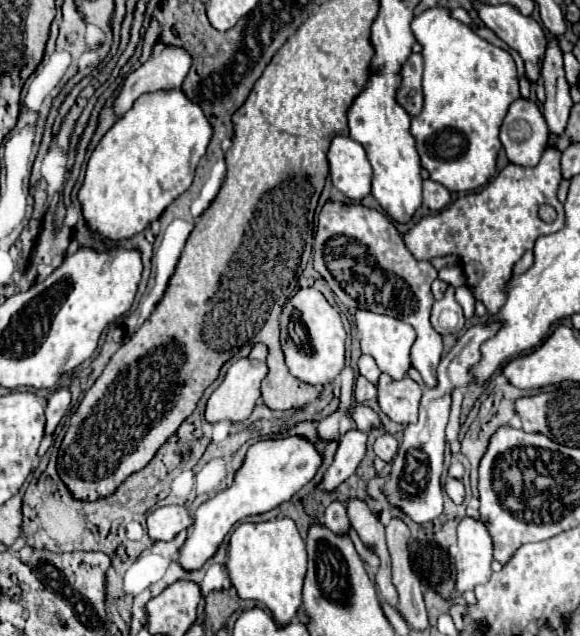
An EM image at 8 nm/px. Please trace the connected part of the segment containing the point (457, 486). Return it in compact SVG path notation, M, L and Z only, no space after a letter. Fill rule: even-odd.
M451 479L451 483L445 483L445 491L447 491L447 495L451 497L453 503L457 503L457 505L463 503L465 489L463 489L463 483L459 479Z

